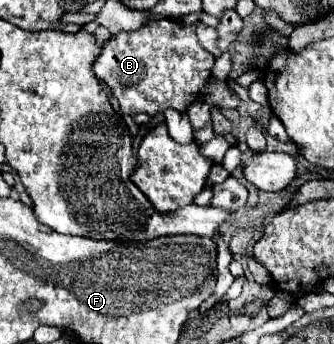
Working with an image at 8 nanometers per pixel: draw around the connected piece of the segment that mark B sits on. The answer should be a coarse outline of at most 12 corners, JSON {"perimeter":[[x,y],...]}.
{"perimeter":[[196,25],[108,39],[94,73],[122,113],[186,111],[214,57]]}

